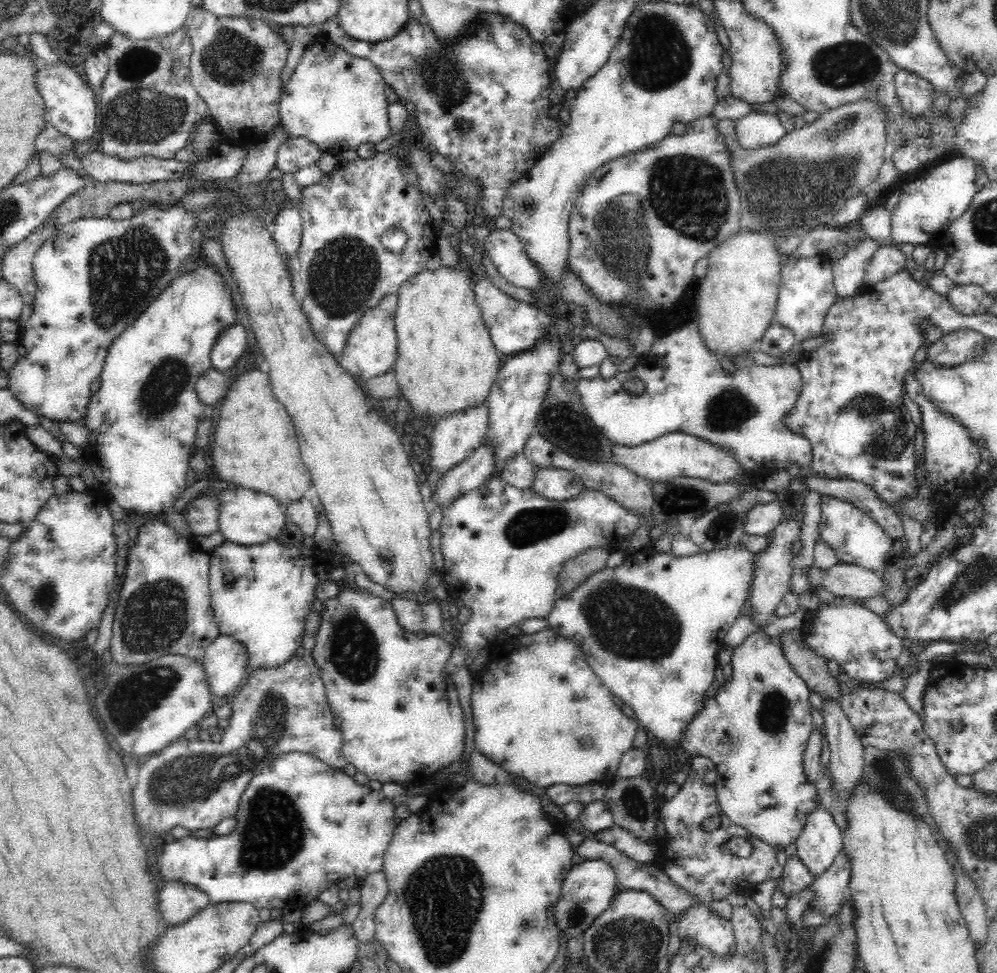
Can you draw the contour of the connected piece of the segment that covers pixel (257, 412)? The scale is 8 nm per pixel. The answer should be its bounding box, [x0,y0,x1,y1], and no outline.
[211,370,312,508]

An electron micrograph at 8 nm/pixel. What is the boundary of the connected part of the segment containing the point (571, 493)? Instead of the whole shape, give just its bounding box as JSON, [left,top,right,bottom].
[531,468,585,500]

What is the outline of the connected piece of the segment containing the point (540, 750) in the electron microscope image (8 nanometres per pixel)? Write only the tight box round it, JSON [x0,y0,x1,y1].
[472,628,639,788]

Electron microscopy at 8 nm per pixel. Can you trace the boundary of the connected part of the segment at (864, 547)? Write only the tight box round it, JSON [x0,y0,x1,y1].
[819,495,894,573]

